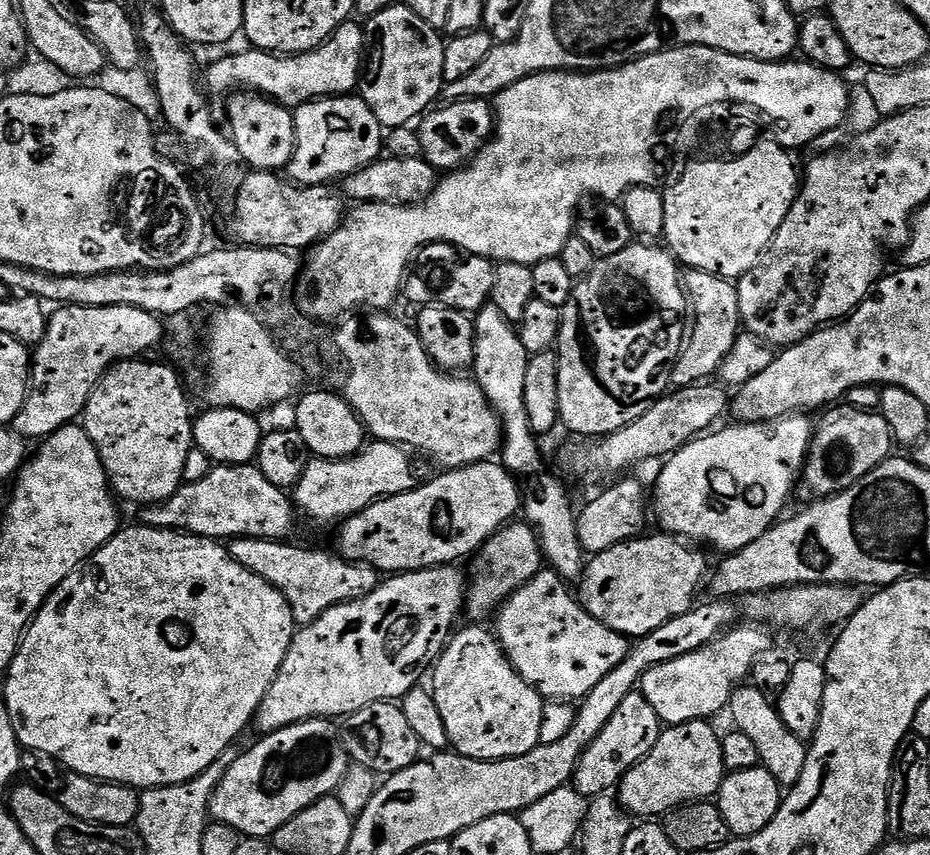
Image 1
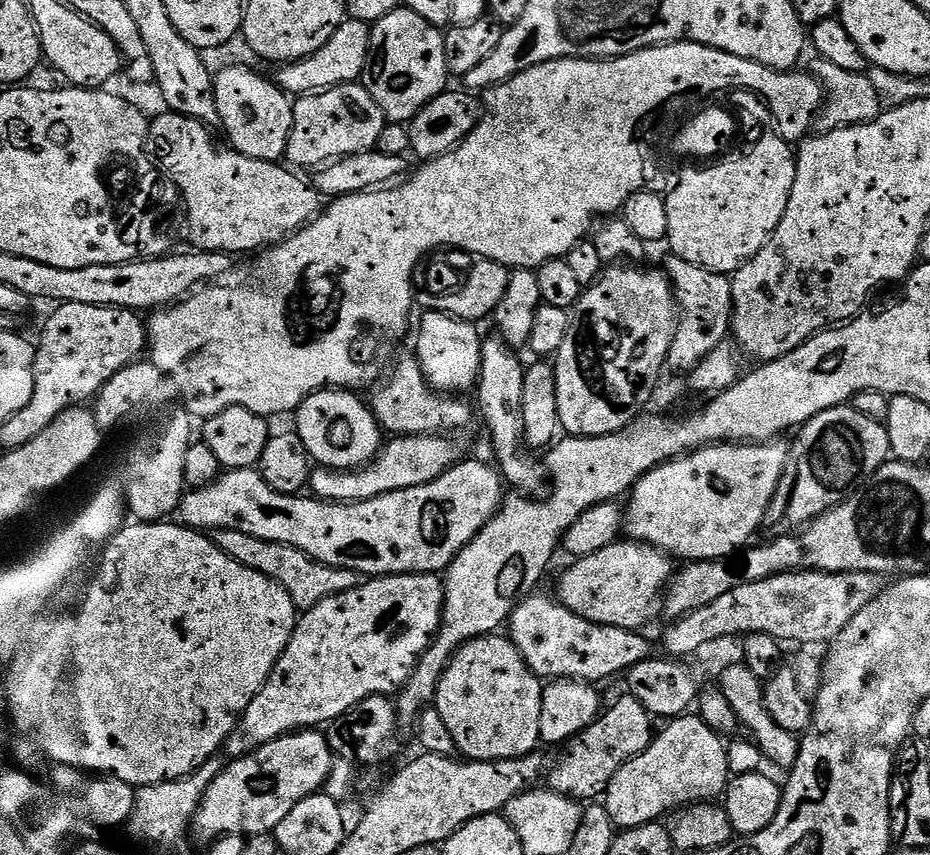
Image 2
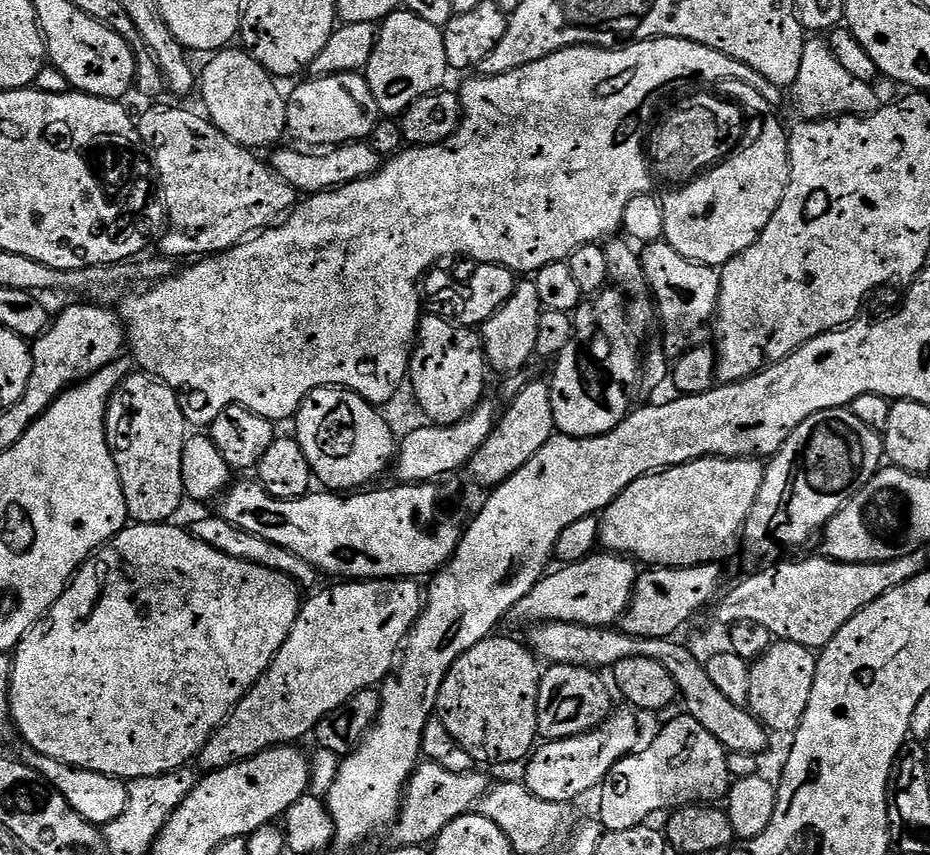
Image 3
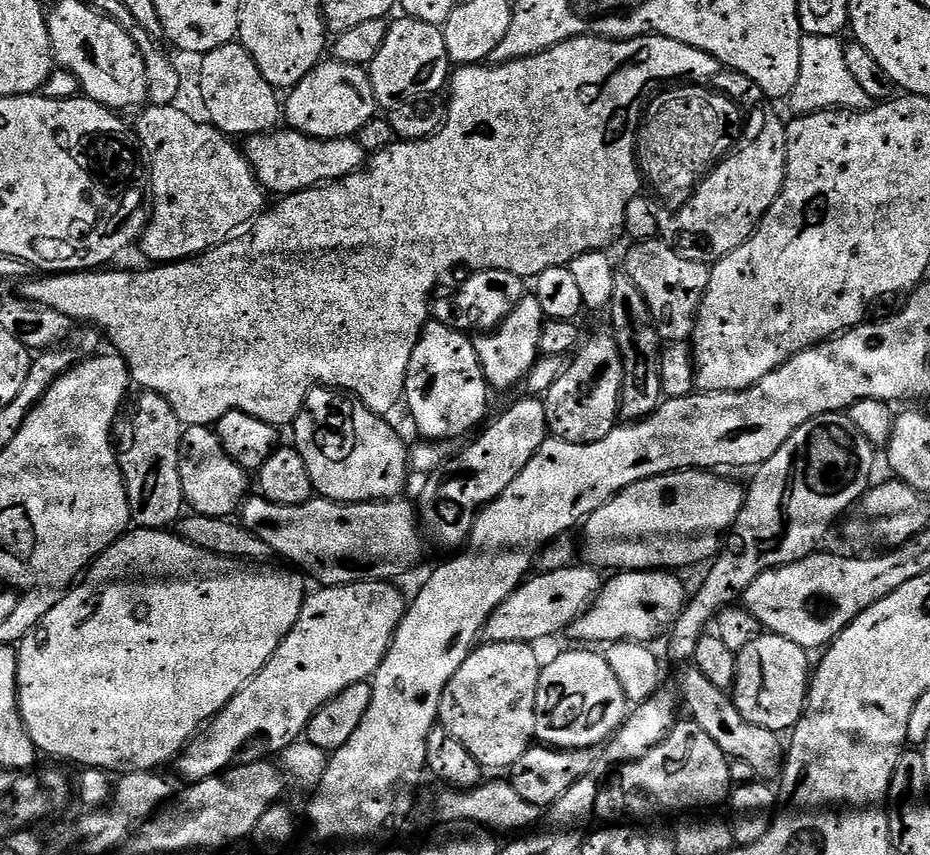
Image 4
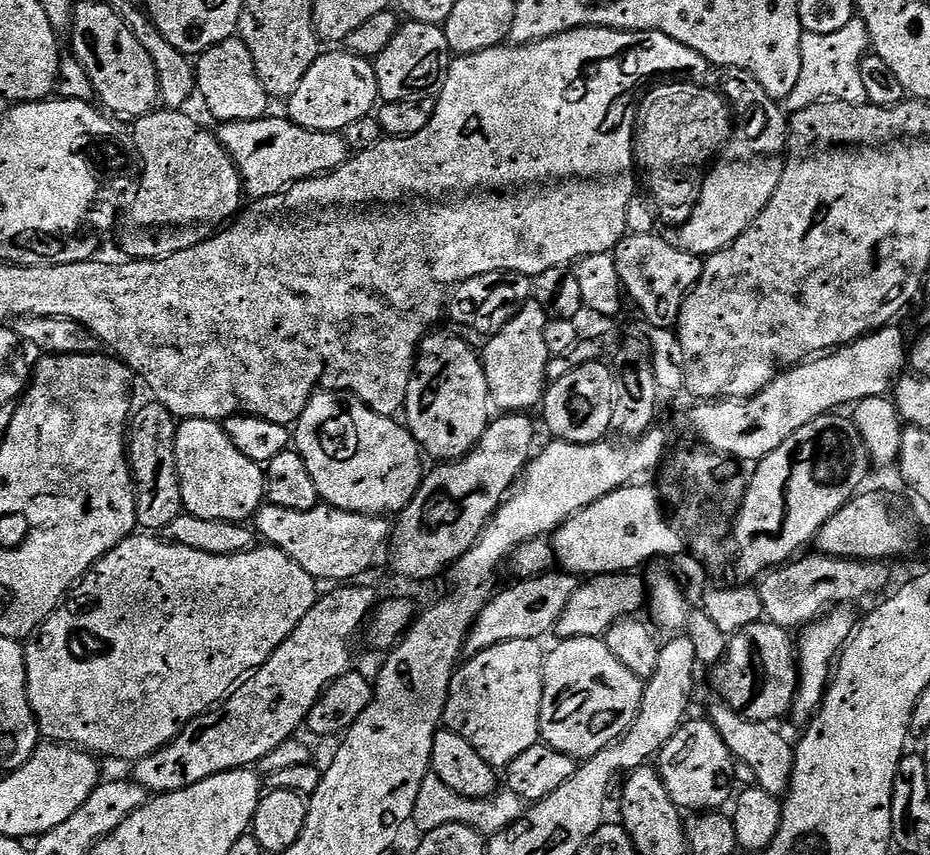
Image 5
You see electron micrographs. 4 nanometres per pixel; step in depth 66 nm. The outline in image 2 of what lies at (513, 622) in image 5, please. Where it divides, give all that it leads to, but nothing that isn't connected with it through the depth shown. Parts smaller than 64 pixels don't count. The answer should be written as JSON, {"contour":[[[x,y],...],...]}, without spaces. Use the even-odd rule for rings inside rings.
{"contour":[[[617,542],[610,546],[606,546],[606,550],[598,550],[598,554],[581,556],[575,562],[572,562],[572,565],[560,576],[560,593],[558,593],[558,599],[560,603],[565,604],[574,614],[578,614],[582,618],[586,618],[595,624],[640,630],[643,629],[643,624],[651,618],[652,611],[654,611],[655,608],[657,611],[658,605],[661,603],[662,597],[674,575],[674,567],[672,568],[672,564],[674,565],[673,557],[669,556],[668,553],[661,550],[661,548],[655,548],[649,544],[637,544],[635,542]]]}

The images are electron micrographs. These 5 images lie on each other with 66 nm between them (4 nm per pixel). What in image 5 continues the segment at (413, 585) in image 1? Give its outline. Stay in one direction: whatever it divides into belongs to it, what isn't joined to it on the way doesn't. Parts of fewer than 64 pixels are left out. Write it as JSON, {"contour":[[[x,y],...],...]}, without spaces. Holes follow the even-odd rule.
{"contour":[[[340,586],[337,587],[340,588],[337,592],[332,592],[329,596],[321,595],[310,614],[302,618],[294,634],[290,634],[290,638],[282,642],[282,646],[278,646],[274,654],[270,654],[267,662],[251,673],[223,703],[184,725],[165,748],[135,761],[136,783],[150,794],[177,792],[186,786],[194,786],[214,774],[222,774],[235,768],[252,768],[260,758],[265,758],[278,749],[278,746],[293,739],[298,733],[296,731],[307,721],[314,702],[318,702],[321,694],[353,667],[352,648],[348,645],[348,640],[355,638],[360,627],[360,631],[365,627],[370,613],[378,604],[378,599],[376,600],[370,589],[356,587],[360,586]]]}

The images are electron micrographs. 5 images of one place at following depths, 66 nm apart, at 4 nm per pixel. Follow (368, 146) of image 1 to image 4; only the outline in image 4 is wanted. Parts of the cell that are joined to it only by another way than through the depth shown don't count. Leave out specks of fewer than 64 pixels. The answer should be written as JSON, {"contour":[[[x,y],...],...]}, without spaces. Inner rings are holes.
{"contour":[[[335,58],[317,64],[314,71],[306,74],[306,78],[302,78],[287,96],[282,108],[286,124],[288,120],[287,127],[319,140],[355,137],[378,112],[371,75],[364,68]]]}

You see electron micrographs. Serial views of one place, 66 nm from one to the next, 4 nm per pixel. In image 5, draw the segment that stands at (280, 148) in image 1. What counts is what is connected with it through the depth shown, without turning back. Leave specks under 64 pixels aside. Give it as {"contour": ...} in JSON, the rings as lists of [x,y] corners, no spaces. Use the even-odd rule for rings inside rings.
{"contour":[[[233,38],[218,42],[218,46],[210,46],[195,57],[194,67],[196,92],[204,99],[209,114],[216,122],[229,124],[239,120],[262,120],[269,115],[269,94],[258,78],[254,58],[244,40]]]}

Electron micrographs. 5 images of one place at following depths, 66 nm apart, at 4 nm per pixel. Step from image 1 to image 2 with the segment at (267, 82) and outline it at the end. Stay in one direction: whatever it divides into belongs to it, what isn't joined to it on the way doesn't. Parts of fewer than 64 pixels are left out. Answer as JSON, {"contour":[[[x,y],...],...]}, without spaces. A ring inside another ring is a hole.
{"contour":[[[345,19],[343,24],[334,30],[330,42],[322,46],[322,50],[314,50],[304,60],[297,60],[295,64],[286,64],[279,69],[274,76],[275,83],[280,89],[293,97],[299,98],[314,92],[325,92],[327,88],[333,88],[339,84],[350,84],[359,81],[365,75],[368,66],[368,47],[372,29],[360,20]]]}

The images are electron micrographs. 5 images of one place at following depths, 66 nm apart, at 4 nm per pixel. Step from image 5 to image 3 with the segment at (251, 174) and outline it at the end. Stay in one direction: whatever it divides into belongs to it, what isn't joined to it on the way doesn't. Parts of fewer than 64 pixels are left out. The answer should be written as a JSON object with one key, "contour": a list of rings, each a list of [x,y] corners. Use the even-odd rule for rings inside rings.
{"contour":[[[354,140],[350,144],[338,144],[327,150],[301,150],[280,146],[271,153],[270,166],[291,188],[300,194],[330,192],[350,182],[358,182],[367,176],[373,176],[380,169],[382,156],[374,151],[371,143]],[[277,151],[277,152],[276,152]],[[304,151],[304,152],[299,152]],[[276,152],[276,153],[275,153]],[[316,152],[316,153],[312,153]]]}

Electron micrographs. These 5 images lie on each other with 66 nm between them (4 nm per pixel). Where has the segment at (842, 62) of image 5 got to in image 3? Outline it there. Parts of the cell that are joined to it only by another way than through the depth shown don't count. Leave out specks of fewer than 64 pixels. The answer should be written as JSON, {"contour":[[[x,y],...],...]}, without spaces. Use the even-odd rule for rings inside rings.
{"contour":[[[808,38],[804,41],[802,62],[798,66],[798,78],[794,85],[796,108],[808,118],[835,118],[837,116],[867,117],[882,105],[876,97],[872,84],[858,82],[850,78],[847,70],[842,70],[842,62],[832,53],[827,43],[820,38]]]}

